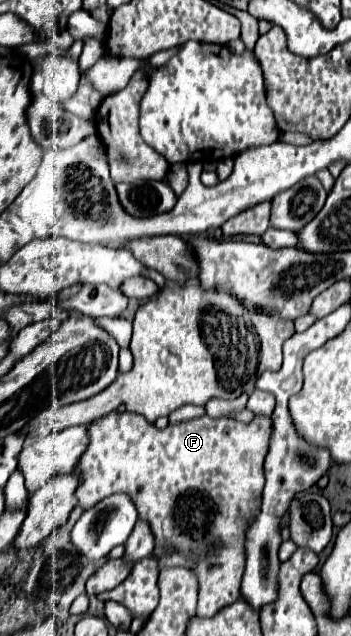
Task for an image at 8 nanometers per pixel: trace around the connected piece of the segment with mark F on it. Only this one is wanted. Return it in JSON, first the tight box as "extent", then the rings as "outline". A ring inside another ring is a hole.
{"extent":[75,412,271,618],"outline":[[[111,412],[99,420],[95,420],[89,428],[89,436],[91,436],[91,446],[85,450],[85,454],[81,456],[81,460],[77,462],[77,468],[81,472],[81,486],[77,488],[75,496],[79,498],[79,506],[83,510],[87,508],[93,508],[99,500],[115,494],[115,492],[125,492],[133,498],[135,506],[137,506],[137,512],[139,512],[139,518],[141,520],[147,520],[151,524],[151,530],[153,530],[153,536],[155,536],[155,542],[161,544],[161,546],[169,546],[169,542],[173,544],[173,548],[179,548],[181,554],[209,554],[209,558],[201,560],[193,570],[195,574],[199,576],[199,602],[197,602],[197,616],[199,618],[211,618],[215,616],[223,606],[229,606],[233,602],[239,600],[239,586],[241,586],[241,576],[243,576],[243,560],[245,560],[245,554],[243,554],[243,538],[245,538],[245,530],[249,528],[249,520],[251,516],[259,510],[259,498],[261,498],[261,490],[263,490],[263,484],[265,484],[265,476],[263,476],[263,460],[267,456],[267,448],[269,448],[269,436],[271,436],[271,418],[267,416],[255,416],[249,424],[243,424],[243,422],[237,422],[237,420],[231,420],[231,418],[209,418],[209,416],[203,416],[203,418],[195,418],[195,420],[187,420],[187,422],[179,422],[179,424],[169,424],[167,428],[159,430],[155,428],[155,424],[147,422],[143,416],[139,414],[131,414],[131,412]],[[217,542],[223,542],[221,548],[215,548]]]}

